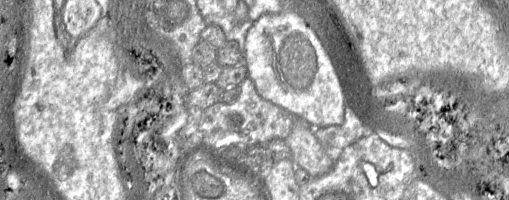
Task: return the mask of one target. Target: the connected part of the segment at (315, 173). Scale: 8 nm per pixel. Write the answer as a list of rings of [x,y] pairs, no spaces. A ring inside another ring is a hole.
[[[297,120],[290,134],[285,138],[285,143],[291,150],[291,159],[296,167],[304,169],[311,177],[320,177],[332,169],[334,162],[316,138],[314,129],[306,121]]]

